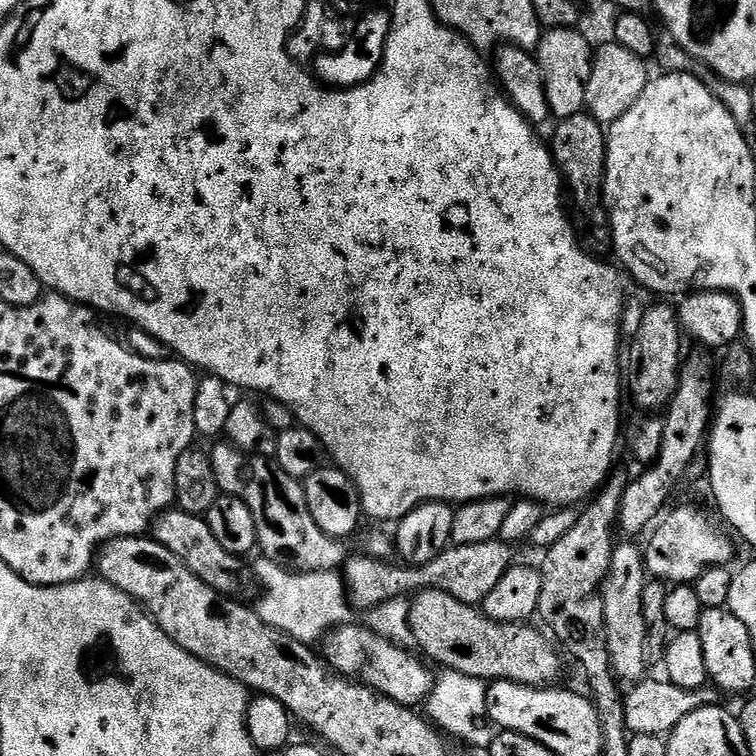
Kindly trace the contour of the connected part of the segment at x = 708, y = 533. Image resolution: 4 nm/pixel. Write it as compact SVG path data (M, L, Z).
M694 506L673 507L645 545L645 564L649 575L668 584L692 584L705 568L731 563L734 546L729 538L707 516Z

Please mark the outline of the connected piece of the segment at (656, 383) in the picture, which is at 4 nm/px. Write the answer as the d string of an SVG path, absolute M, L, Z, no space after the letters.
M652 304L640 316L636 324L636 333L632 336L632 345L626 348L626 386L632 390L632 400L640 408L645 408L645 413L656 414L667 409L668 403L674 398L680 381L682 355L680 356L680 336L682 329L677 309L668 304Z

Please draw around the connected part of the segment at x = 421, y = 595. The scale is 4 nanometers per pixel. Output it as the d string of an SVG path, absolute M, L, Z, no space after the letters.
M437 588L416 592L408 605L411 639L412 636L416 639L433 665L441 664L441 669L455 672L457 676L485 682L509 680L533 686L555 685L560 676L561 653L543 631L528 627L532 626L524 622L502 624L492 620L477 605L458 602L458 598L450 598L450 594L442 594Z

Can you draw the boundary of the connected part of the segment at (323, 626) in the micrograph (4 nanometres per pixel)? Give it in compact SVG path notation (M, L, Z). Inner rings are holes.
M260 558L254 564L254 571L262 589L258 596L260 615L274 618L276 628L287 636L305 642L319 641L324 633L351 621L348 619L354 612L345 591L345 583L336 572L293 572L267 558Z

